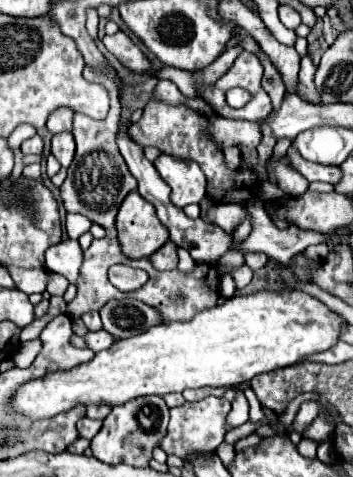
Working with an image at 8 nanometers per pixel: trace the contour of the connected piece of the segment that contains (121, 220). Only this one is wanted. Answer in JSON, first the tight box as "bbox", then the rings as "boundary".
{"bbox":[117,190,169,258],"boundary":[[[135,190],[127,194],[117,214],[117,238],[129,258],[151,256],[169,240],[169,232],[155,216],[153,206]]]}

